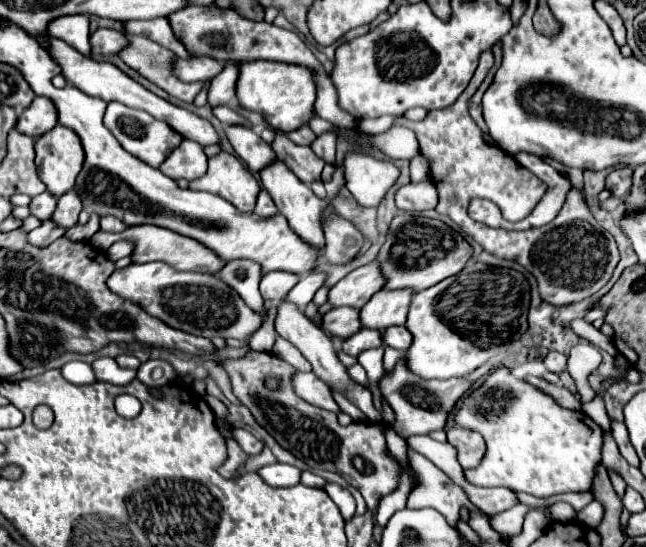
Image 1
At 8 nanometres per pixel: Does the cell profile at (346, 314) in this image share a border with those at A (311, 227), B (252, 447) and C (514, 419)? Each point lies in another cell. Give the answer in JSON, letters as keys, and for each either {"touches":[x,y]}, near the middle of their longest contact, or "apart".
{"A":"apart","B":"apart","C":"apart"}

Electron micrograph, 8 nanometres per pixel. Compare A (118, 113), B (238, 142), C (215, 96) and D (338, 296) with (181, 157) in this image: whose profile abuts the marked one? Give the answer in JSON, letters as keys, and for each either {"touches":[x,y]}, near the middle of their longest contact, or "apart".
{"A":{"touches":[170,153]},"B":"apart","C":"apart","D":"apart"}

